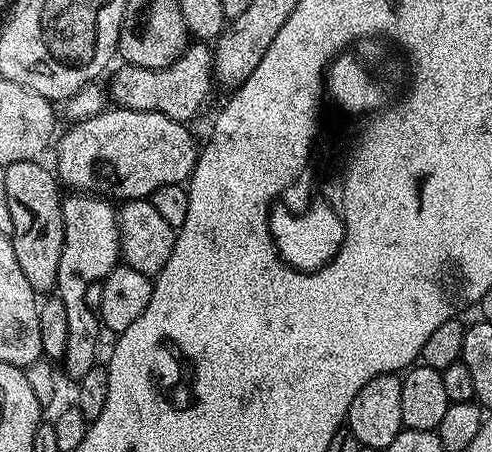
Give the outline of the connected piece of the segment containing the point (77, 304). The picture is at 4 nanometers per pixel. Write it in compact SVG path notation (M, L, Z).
M71 192L63 198L63 247L54 293L61 304L65 304L65 317L69 323L69 340L65 340L61 365L72 380L83 378L85 372L97 364L95 353L99 350L101 323L96 311L85 304L85 291L89 289L89 284L107 278L109 272L113 272L113 268L121 262L119 216L116 207L110 204L106 197L86 192Z

